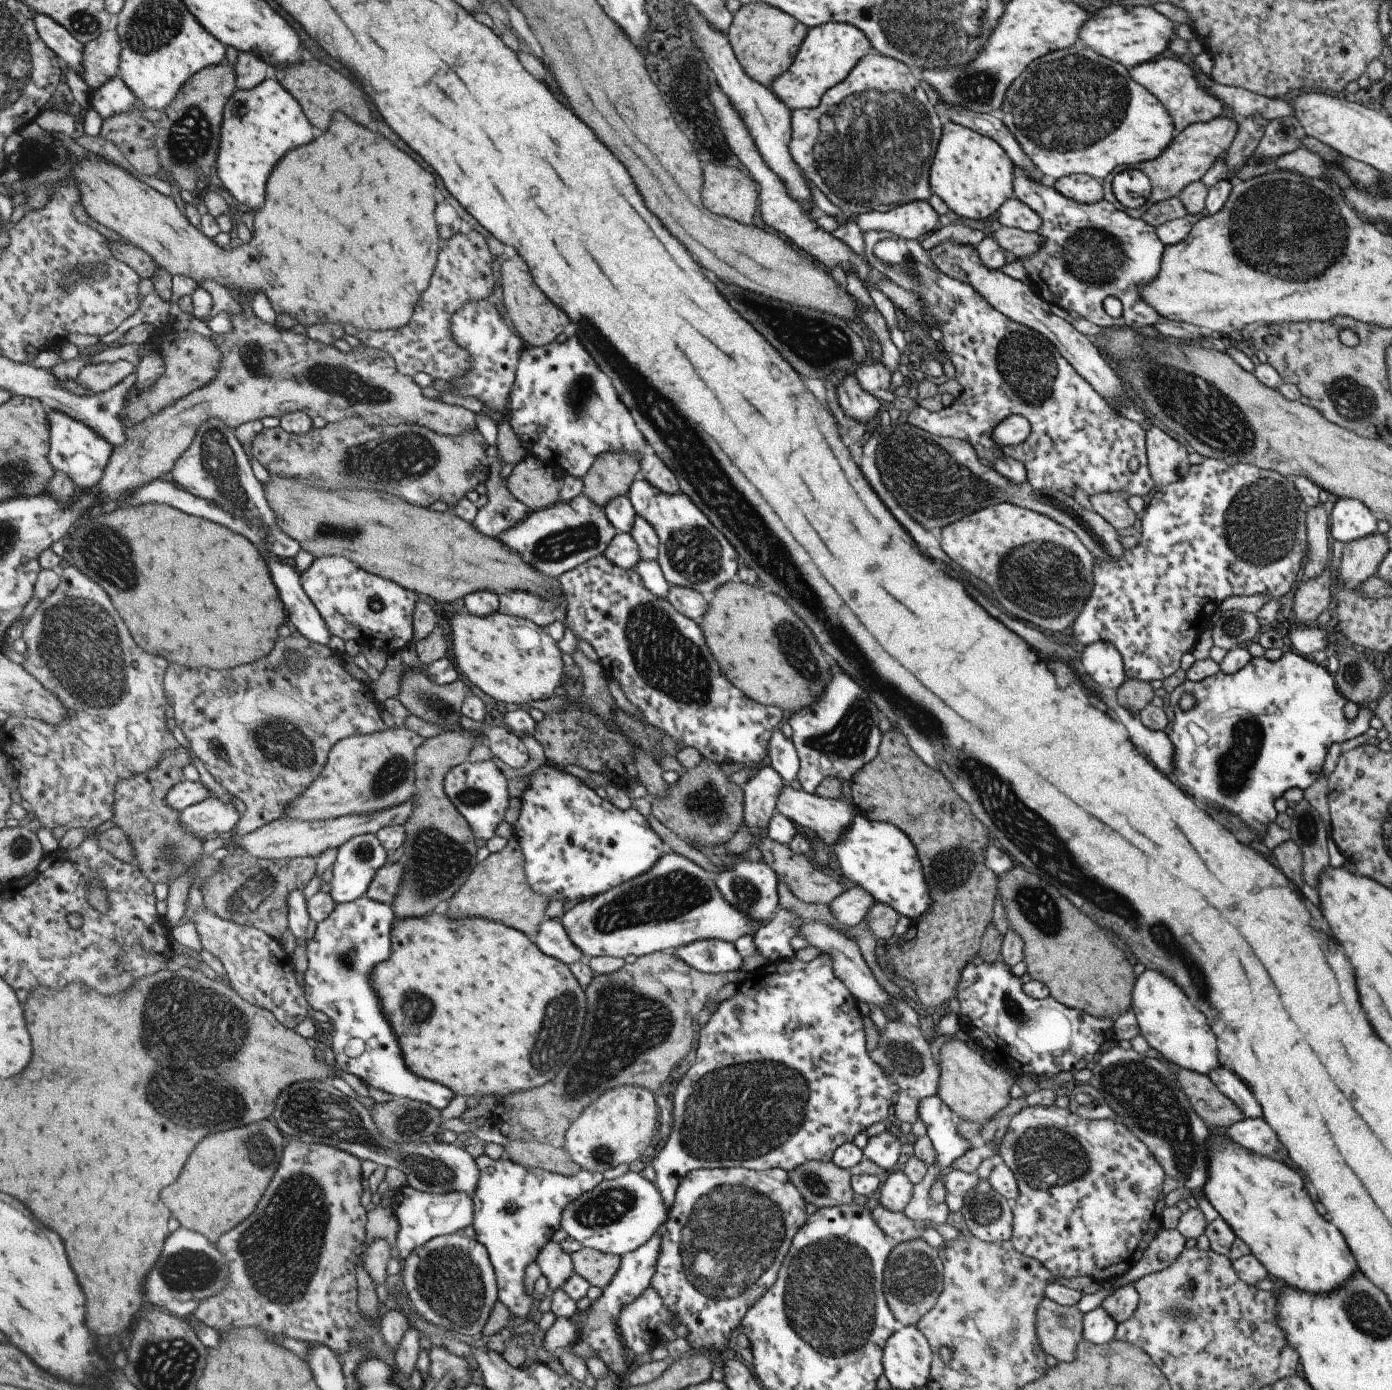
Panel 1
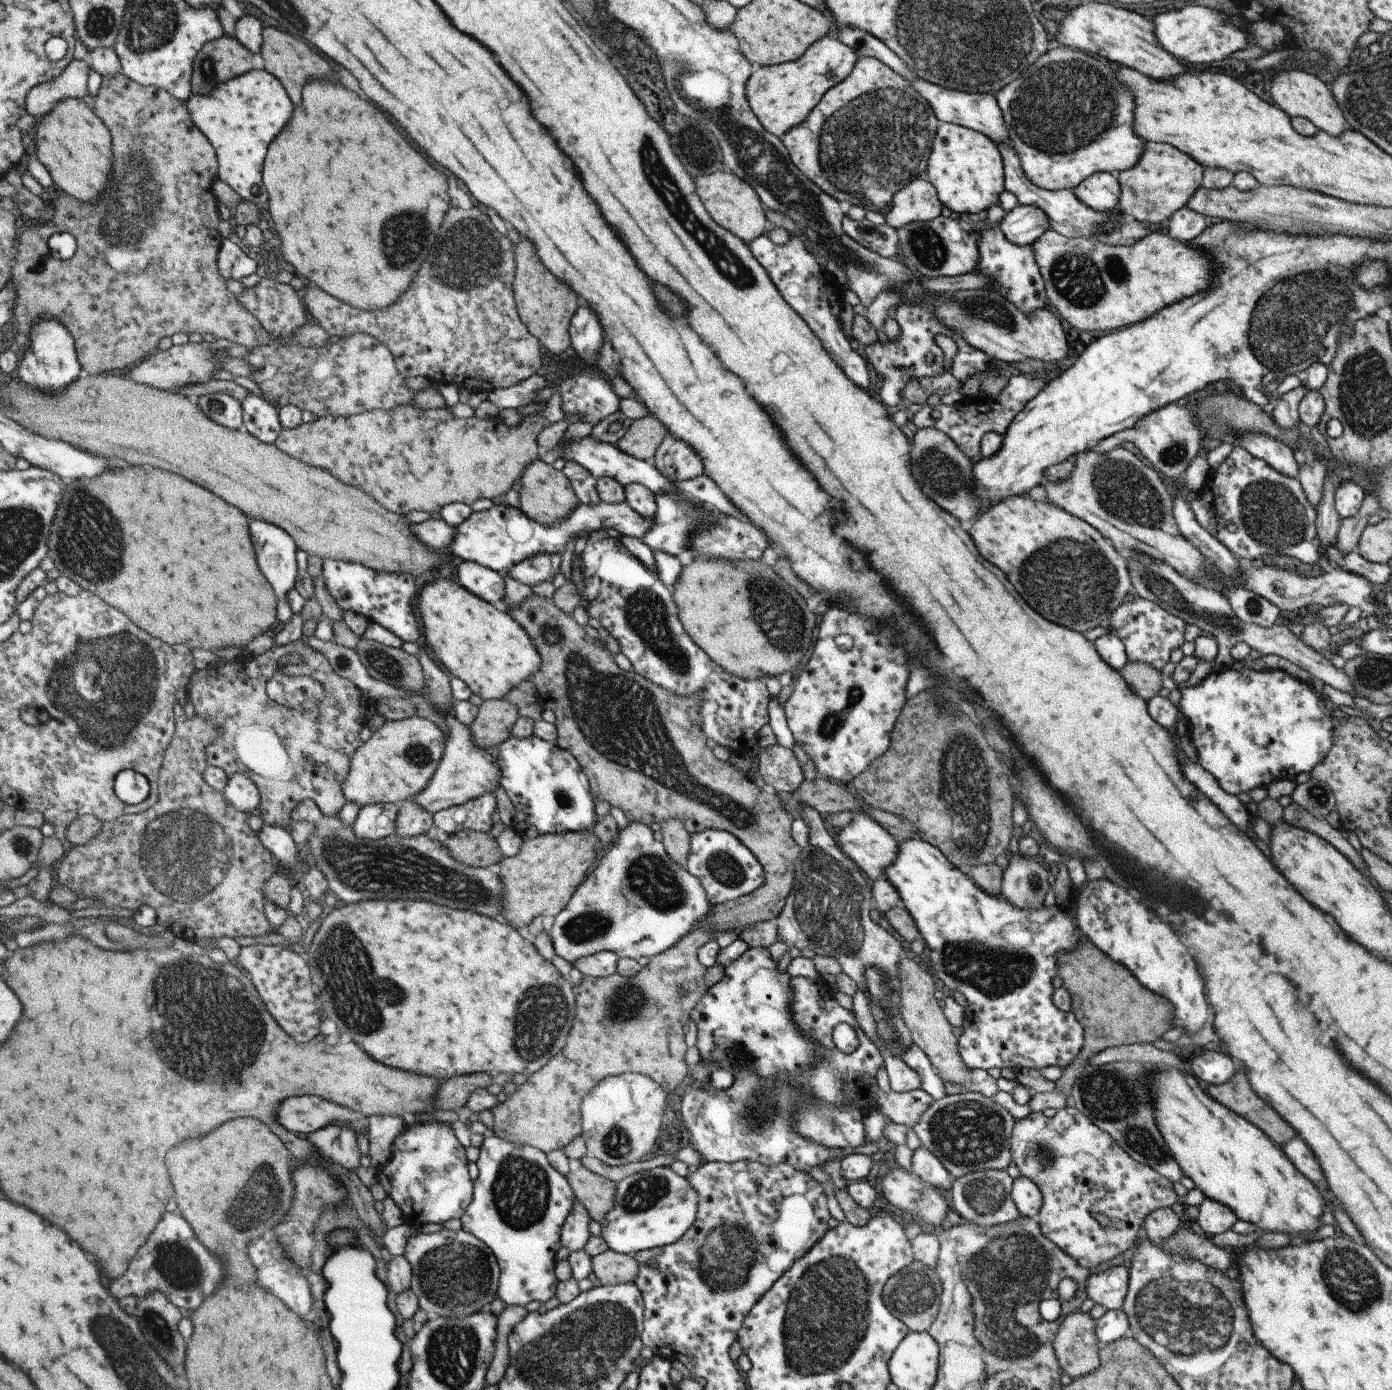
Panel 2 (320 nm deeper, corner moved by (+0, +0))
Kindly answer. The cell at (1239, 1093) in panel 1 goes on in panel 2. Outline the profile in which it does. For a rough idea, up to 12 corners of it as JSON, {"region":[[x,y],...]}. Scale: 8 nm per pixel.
{"region":[[1204,1049],[1192,1058],[1203,1086],[1224,1083],[1235,1072],[1225,1054]]}

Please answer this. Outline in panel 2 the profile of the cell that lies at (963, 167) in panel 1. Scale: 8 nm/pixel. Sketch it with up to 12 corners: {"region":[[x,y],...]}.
{"region":[[937,125],[924,177],[962,217],[1004,190],[998,148]]}

